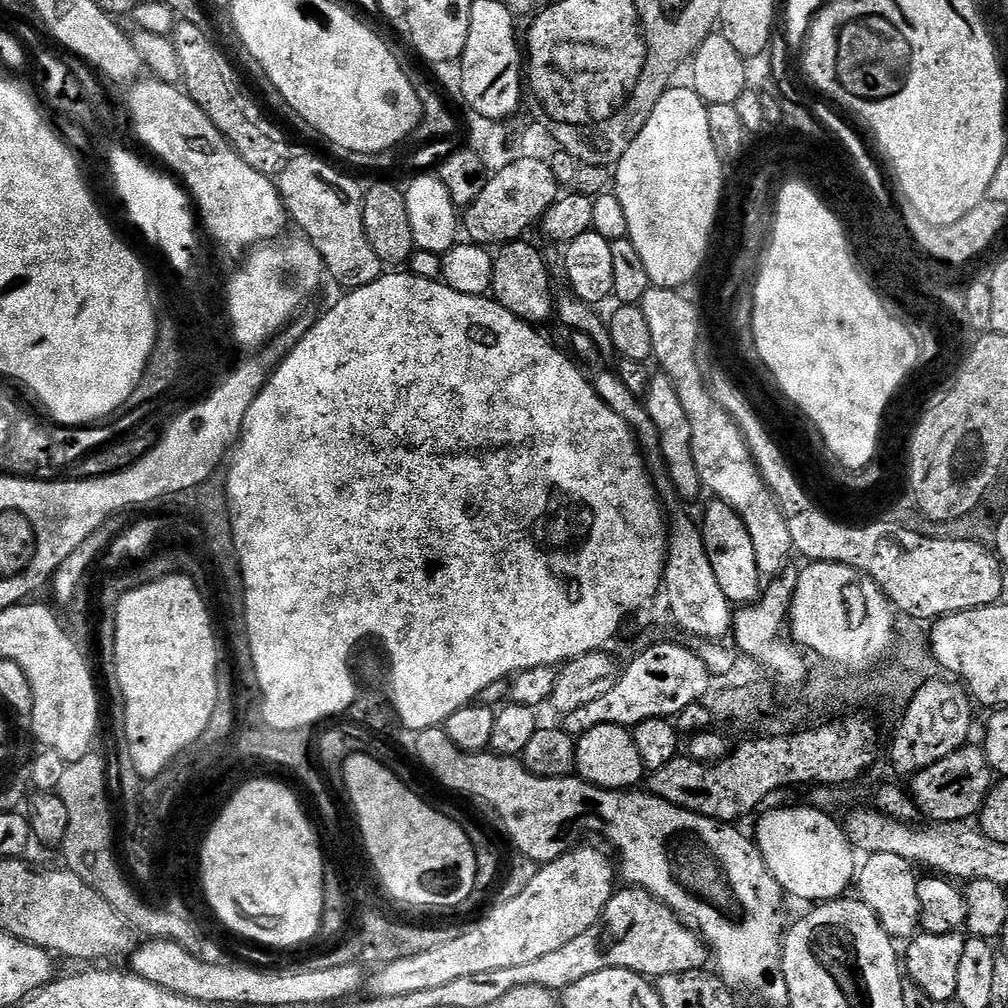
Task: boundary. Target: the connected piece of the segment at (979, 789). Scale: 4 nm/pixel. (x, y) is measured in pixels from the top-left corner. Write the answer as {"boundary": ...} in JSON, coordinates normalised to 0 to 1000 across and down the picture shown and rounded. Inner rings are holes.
{"boundary":[[[959,738],[946,748],[927,756],[927,760],[919,760],[919,764],[904,771],[903,789],[914,807],[918,811],[922,810],[922,814],[930,818],[942,814],[956,815],[971,807],[985,777],[986,767],[980,759],[975,743],[969,739],[966,741],[966,738]]]}

